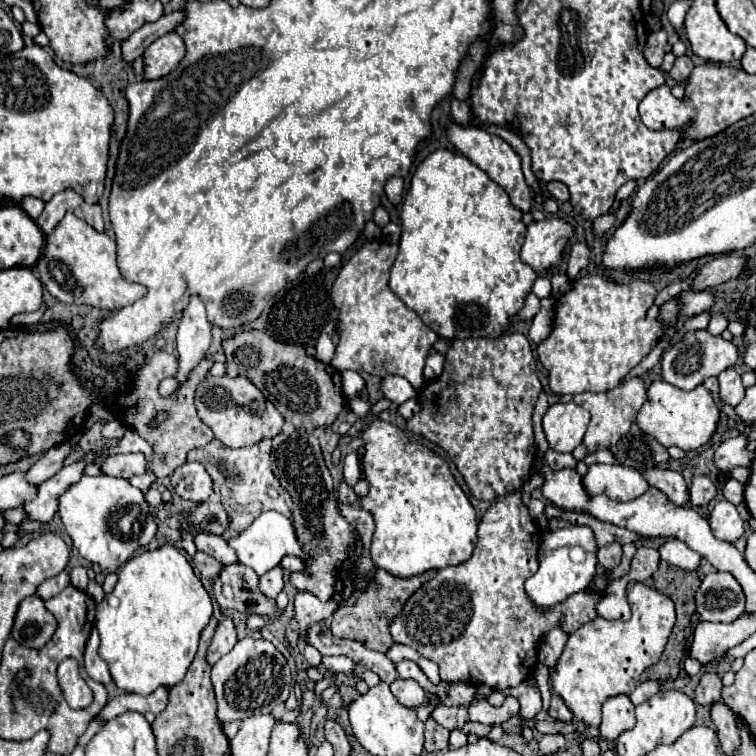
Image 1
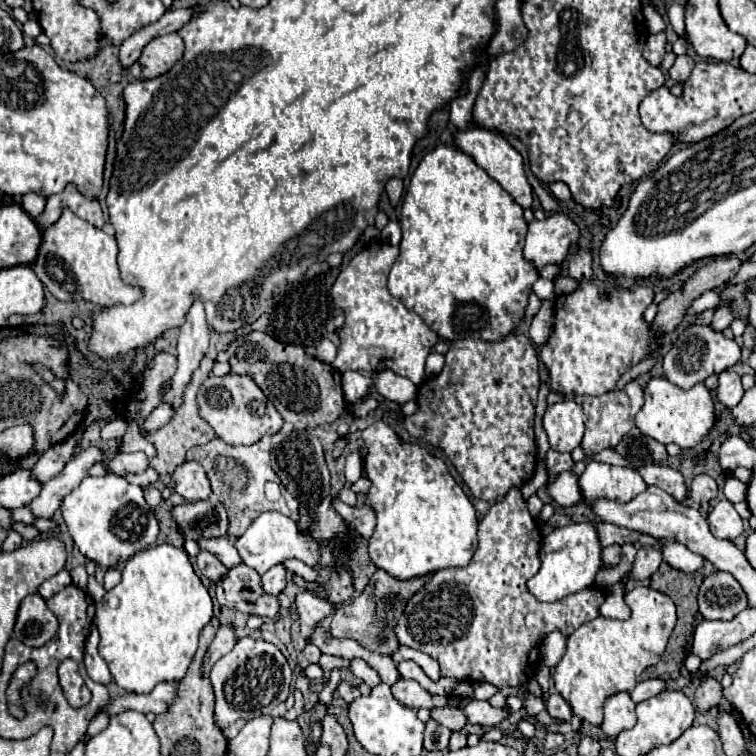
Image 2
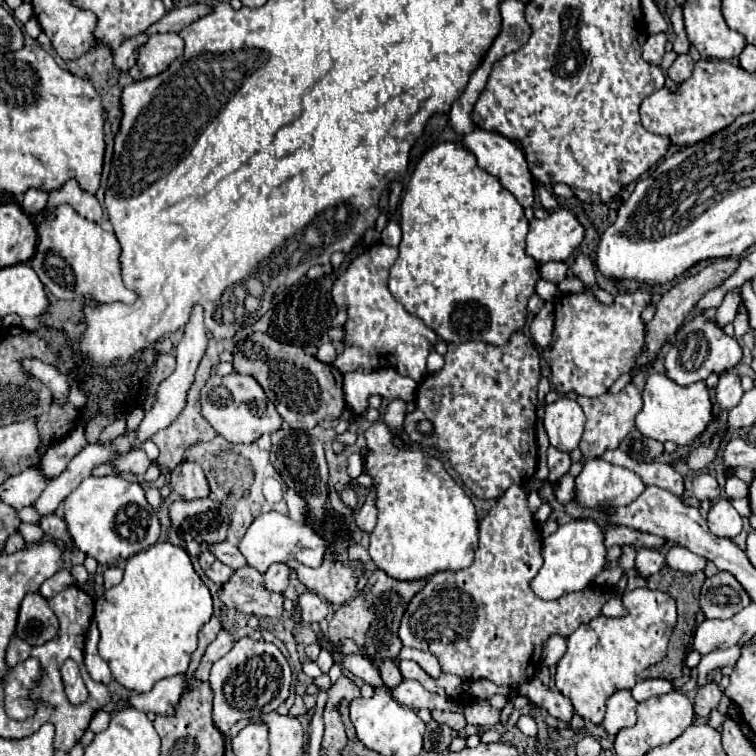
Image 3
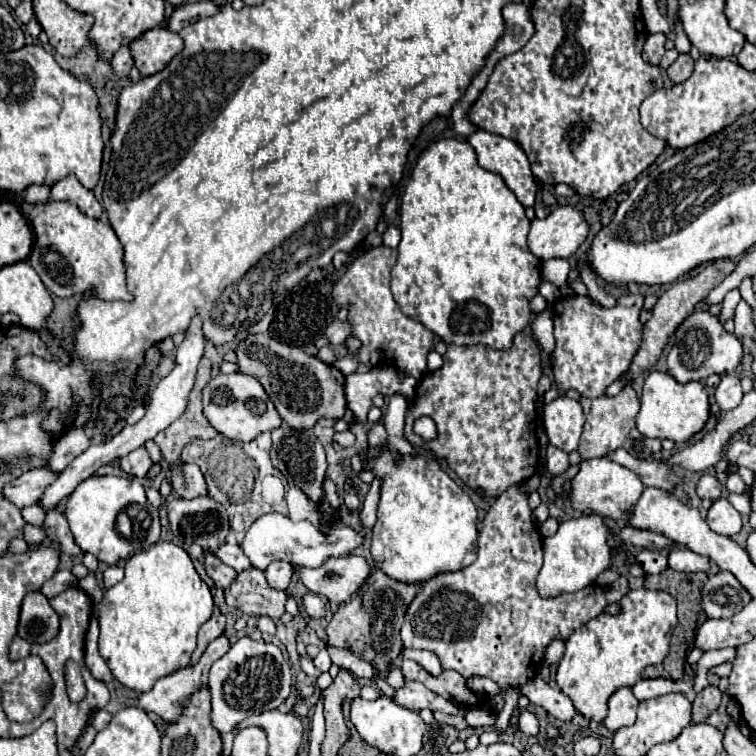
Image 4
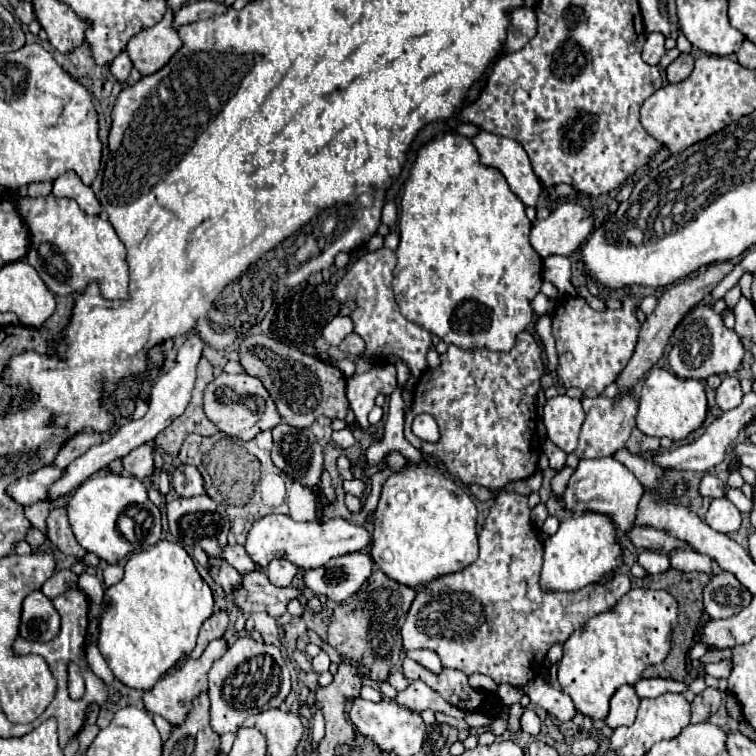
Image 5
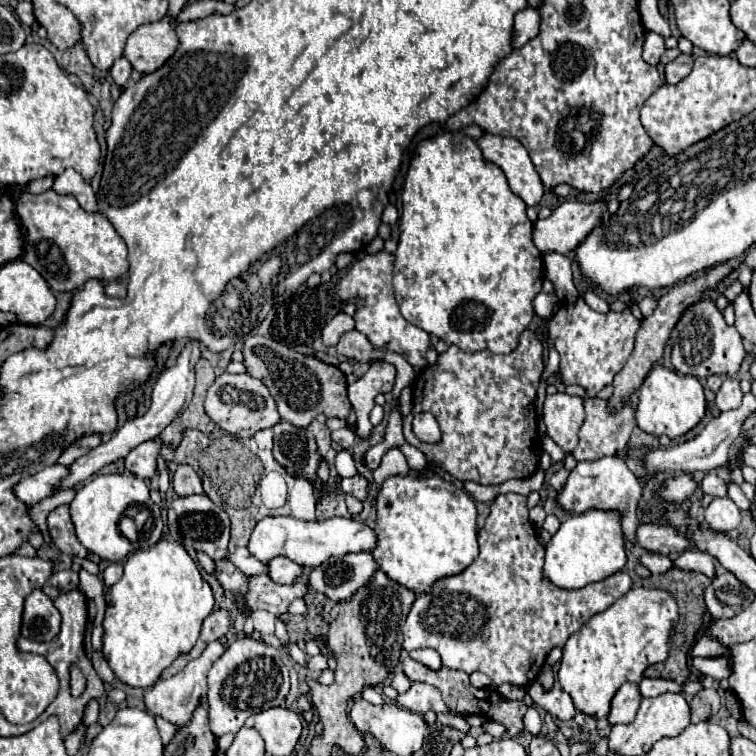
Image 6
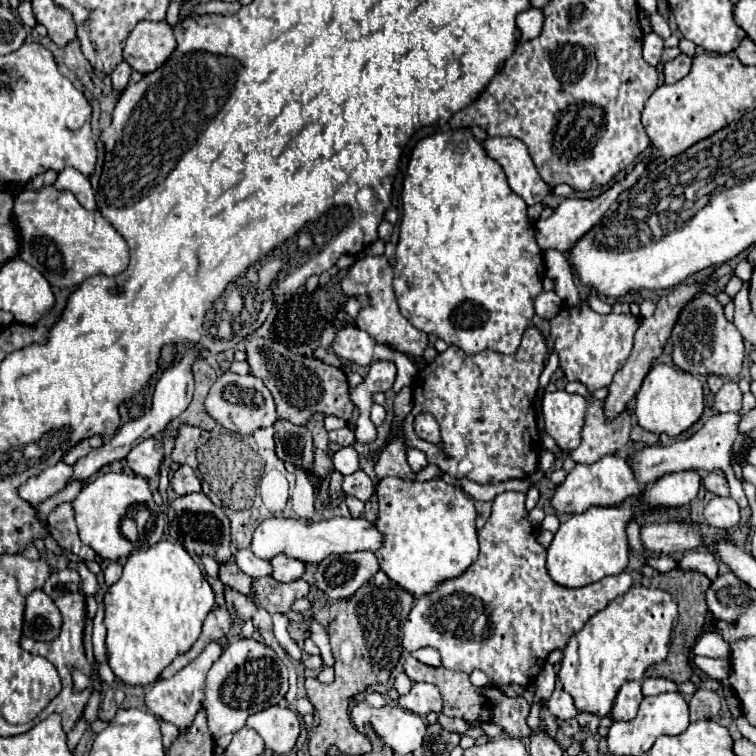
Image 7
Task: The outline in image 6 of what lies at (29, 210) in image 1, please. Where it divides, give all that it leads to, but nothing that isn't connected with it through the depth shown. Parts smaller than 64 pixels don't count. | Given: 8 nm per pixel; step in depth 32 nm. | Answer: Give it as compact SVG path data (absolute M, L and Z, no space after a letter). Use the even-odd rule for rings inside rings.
M48 176L48 180L34 180L32 184L28 184L28 192L30 194L42 194L42 192L48 192L52 188L52 182L54 178Z

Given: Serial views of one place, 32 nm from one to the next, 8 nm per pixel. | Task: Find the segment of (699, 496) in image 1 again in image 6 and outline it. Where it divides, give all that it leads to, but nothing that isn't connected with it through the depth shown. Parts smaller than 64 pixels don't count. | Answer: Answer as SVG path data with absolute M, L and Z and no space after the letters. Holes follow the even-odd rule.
M708 472L704 476L704 480L700 482L700 488L704 494L710 494L710 496L726 496L726 484L722 478L718 478L714 472Z

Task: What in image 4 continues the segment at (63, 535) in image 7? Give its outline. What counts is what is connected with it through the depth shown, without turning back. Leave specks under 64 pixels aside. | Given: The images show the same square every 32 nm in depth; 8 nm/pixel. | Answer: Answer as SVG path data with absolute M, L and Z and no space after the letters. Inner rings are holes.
M52 510L46 514L44 520L44 530L48 534L48 538L60 546L62 552L66 554L82 554L80 548L76 548L76 542L72 540L72 532L68 528L68 522L64 520L64 514L60 514L58 510Z

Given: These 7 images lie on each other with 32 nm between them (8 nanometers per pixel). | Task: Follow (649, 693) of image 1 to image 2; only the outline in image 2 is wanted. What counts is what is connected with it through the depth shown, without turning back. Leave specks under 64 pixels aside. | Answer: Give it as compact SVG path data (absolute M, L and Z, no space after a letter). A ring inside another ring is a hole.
M644 680L644 682L640 682L640 684L632 690L630 698L632 698L636 704L640 704L640 702L644 702L644 700L660 694L664 688L666 688L666 682L662 682L662 680Z

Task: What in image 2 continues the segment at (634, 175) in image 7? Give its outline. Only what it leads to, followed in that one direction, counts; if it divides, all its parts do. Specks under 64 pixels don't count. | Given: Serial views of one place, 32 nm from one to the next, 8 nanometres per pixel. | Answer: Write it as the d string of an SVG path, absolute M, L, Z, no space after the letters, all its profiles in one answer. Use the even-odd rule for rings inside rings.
M552 214L528 224L524 258L542 270L548 264L562 264L570 246L578 242L578 226L564 214Z

